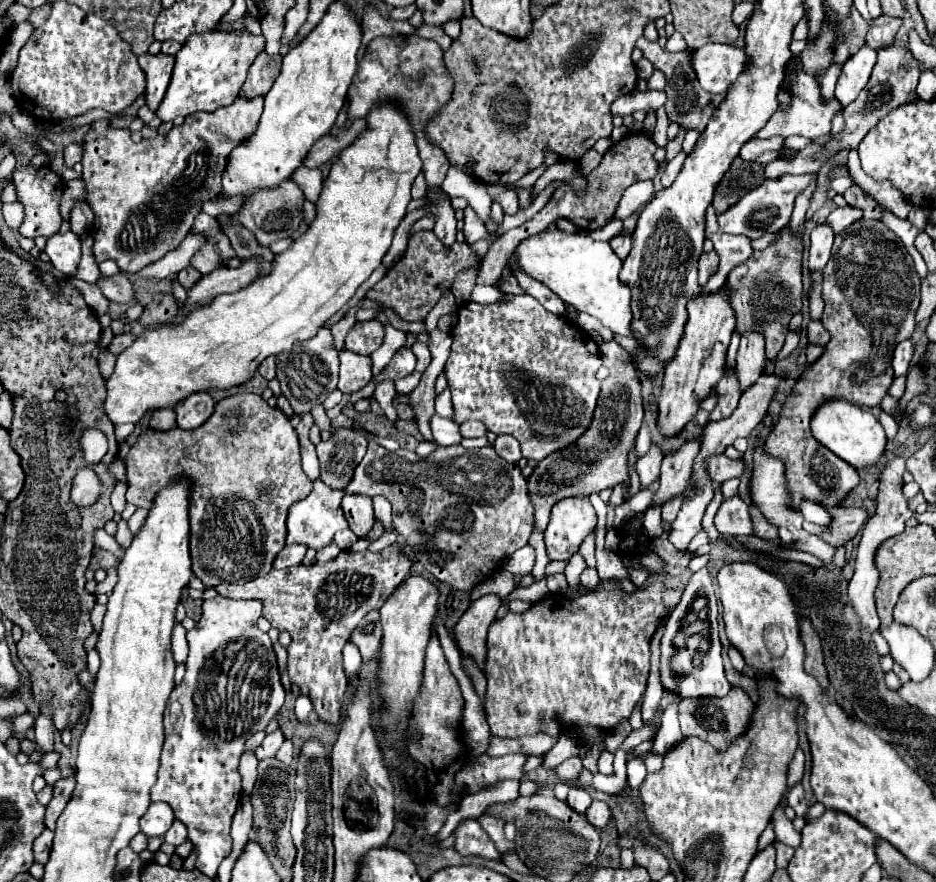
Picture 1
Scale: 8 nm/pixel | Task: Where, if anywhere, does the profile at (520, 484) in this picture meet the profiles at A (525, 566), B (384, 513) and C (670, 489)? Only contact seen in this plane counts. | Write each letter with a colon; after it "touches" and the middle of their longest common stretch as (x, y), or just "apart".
A: touches (513, 552)
B: touches (390, 506)
C: apart

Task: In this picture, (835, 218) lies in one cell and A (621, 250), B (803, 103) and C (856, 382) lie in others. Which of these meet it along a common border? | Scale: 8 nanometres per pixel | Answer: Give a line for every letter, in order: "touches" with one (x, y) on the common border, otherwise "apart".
A: apart
B: apart
C: touches (849, 225)

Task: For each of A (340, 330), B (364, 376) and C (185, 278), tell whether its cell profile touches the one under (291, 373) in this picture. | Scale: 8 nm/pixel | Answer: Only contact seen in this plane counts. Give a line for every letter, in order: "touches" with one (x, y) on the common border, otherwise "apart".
A: touches (333, 340)
B: touches (338, 369)
C: apart

